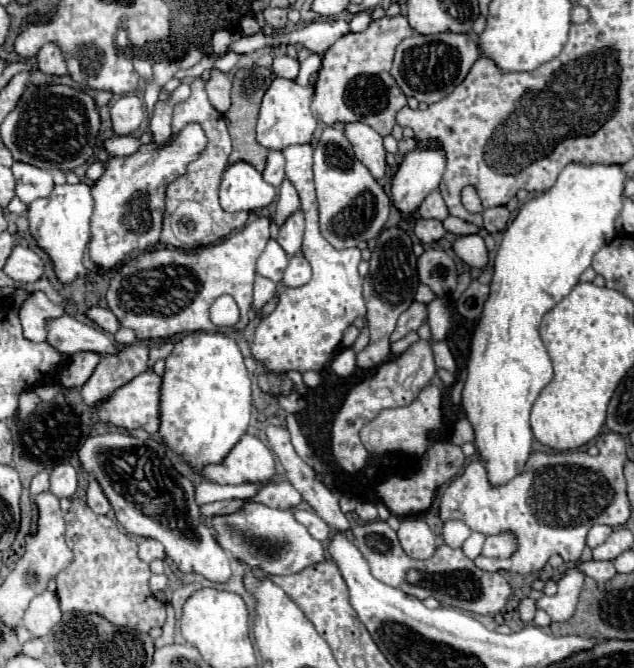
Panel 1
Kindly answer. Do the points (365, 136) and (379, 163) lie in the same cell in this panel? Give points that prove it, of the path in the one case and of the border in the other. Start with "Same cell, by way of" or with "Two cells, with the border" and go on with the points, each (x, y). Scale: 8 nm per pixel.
Same cell, by way of (365, 148)

